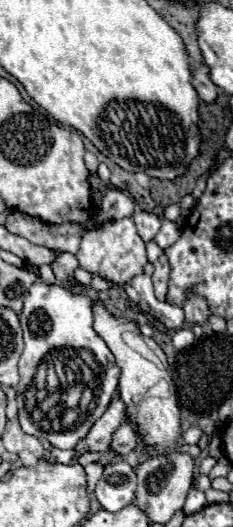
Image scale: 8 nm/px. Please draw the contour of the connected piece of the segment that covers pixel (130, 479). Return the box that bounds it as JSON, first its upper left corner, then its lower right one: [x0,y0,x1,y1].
[94,463,136,511]

